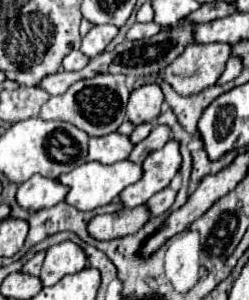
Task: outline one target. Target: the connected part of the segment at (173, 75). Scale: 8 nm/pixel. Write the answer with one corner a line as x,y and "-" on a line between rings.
193,44
185,48
181,58
175,58
165,70
159,70
157,76
181,96
199,94
217,82
227,60
229,46
225,44

